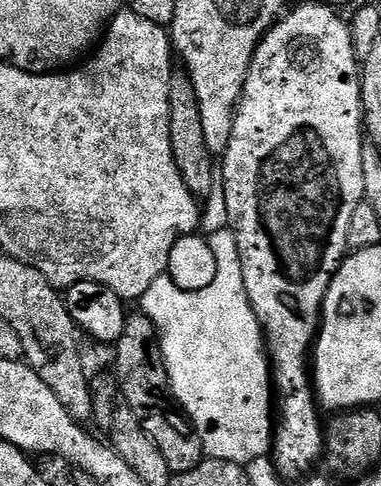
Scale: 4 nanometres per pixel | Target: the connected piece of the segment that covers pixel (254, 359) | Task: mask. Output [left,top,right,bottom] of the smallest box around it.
[140,229,272,465]

